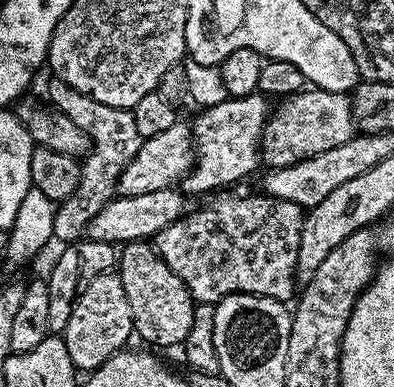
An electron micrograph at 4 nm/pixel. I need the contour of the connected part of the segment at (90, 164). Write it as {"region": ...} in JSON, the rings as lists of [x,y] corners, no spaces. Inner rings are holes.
{"region":[[[55,80],[52,83],[52,103],[50,102],[50,105],[58,113],[69,116],[69,120],[73,120],[73,124],[77,124],[77,128],[81,128],[91,137],[91,149],[82,163],[81,184],[77,184],[77,192],[73,192],[73,196],[69,196],[65,201],[56,205],[55,215],[53,216],[54,241],[59,242],[59,244],[70,244],[80,241],[86,235],[87,225],[93,220],[93,216],[97,216],[97,212],[101,212],[101,208],[105,208],[112,198],[116,197],[121,172],[127,167],[129,160],[133,160],[133,156],[137,156],[137,152],[143,143],[143,137],[141,132],[137,132],[137,120],[131,110],[101,104],[89,96],[78,94],[77,91],[69,88],[61,81]]]}

